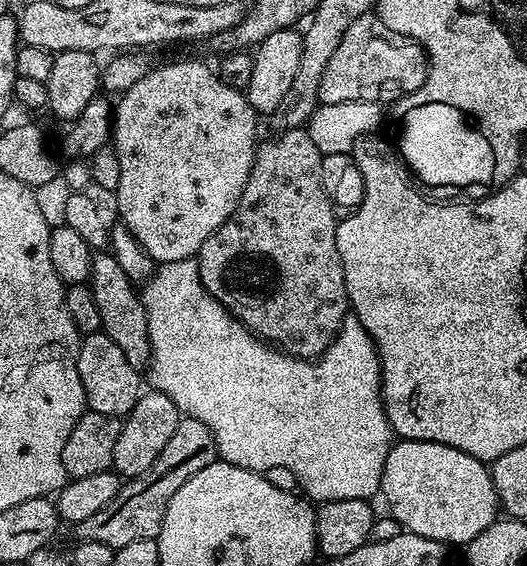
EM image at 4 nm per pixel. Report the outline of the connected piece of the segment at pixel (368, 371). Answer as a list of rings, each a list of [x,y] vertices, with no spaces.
[[[196,258],[174,260],[157,265],[152,271],[152,277],[143,283],[142,301],[148,321],[148,335],[152,349],[152,360],[146,367],[147,381],[148,378],[152,381],[149,382],[151,389],[170,396],[170,400],[174,400],[174,404],[180,409],[181,415],[202,420],[202,424],[206,424],[206,428],[210,428],[216,441],[217,455],[223,461],[234,464],[238,468],[257,472],[270,468],[290,468],[290,472],[294,472],[299,489],[316,504],[334,500],[358,500],[359,498],[372,500],[375,499],[375,494],[377,497],[381,493],[382,468],[386,468],[386,456],[394,445],[394,435],[392,425],[389,424],[384,411],[384,397],[380,395],[380,355],[376,353],[376,346],[372,343],[372,338],[366,332],[366,328],[362,328],[362,324],[355,316],[345,317],[340,324],[340,329],[336,332],[335,340],[326,347],[319,358],[309,360],[286,354],[275,345],[265,342],[263,338],[258,338],[252,331],[247,330],[204,287],[200,279],[200,263]]]

